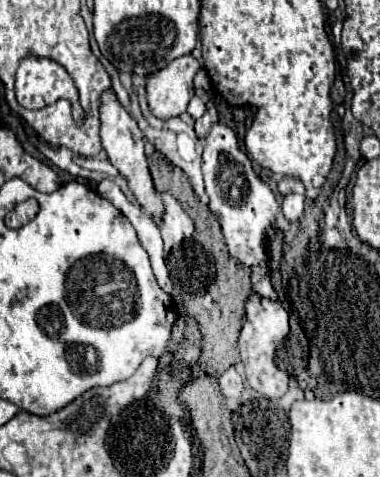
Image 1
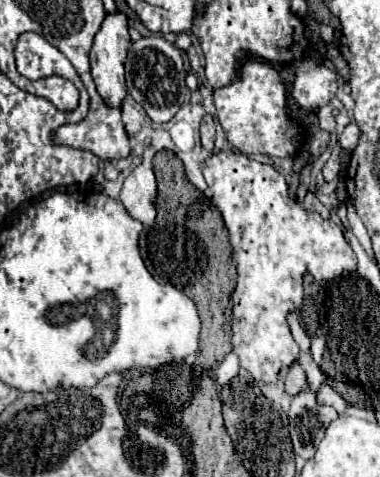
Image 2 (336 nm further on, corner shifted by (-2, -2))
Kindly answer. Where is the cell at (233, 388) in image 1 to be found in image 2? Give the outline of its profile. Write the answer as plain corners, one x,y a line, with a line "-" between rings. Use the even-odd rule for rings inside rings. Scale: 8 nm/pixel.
228,353
228,355
224,357
224,361
220,363
220,367
216,369
216,381
218,381
220,385
226,385
226,383
230,383
230,379
236,377
236,375
238,375
238,357
236,357
234,353

